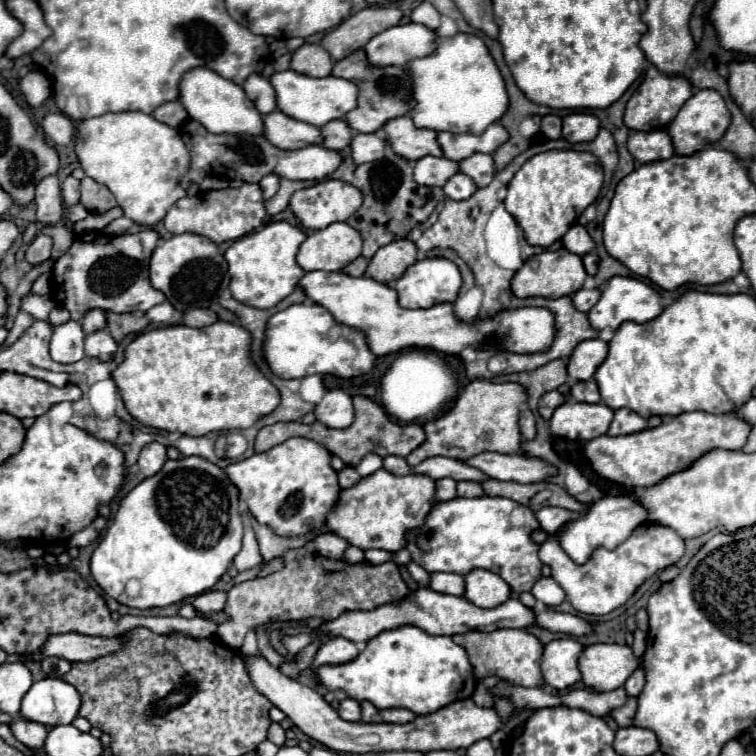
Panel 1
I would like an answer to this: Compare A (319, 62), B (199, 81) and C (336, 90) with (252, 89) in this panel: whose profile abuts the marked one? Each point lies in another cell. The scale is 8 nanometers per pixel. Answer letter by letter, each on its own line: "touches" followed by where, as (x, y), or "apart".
A: apart
B: touches (250, 100)
C: touches (274, 92)

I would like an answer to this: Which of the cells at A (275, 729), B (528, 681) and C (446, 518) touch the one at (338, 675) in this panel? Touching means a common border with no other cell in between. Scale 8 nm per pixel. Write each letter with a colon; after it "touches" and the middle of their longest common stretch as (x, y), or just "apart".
A: apart
B: touches (468, 657)
C: apart

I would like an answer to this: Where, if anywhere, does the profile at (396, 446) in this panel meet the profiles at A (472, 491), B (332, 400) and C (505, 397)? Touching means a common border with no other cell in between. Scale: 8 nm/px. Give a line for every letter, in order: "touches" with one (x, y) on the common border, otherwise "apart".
A: apart
B: touches (342, 428)
C: touches (422, 442)

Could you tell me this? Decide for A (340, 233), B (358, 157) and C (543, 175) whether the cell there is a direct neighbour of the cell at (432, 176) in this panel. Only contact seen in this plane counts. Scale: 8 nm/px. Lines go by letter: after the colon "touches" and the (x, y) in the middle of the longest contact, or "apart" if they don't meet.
A: apart
B: apart
C: apart

